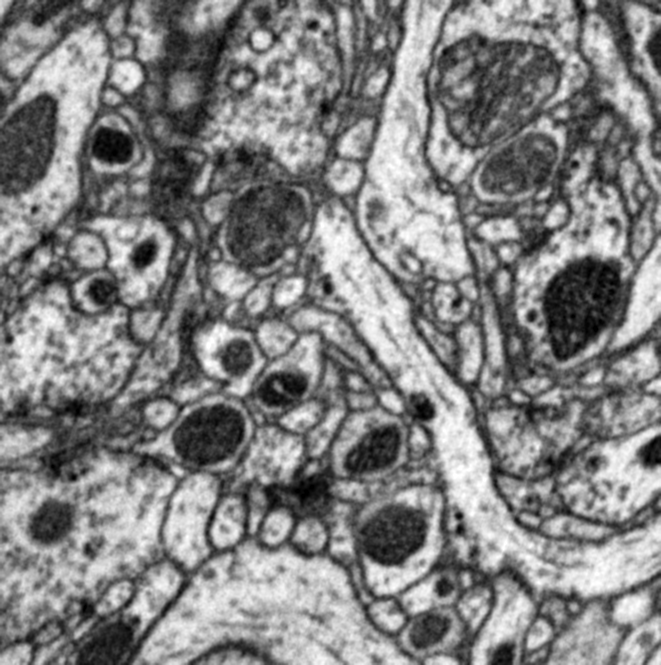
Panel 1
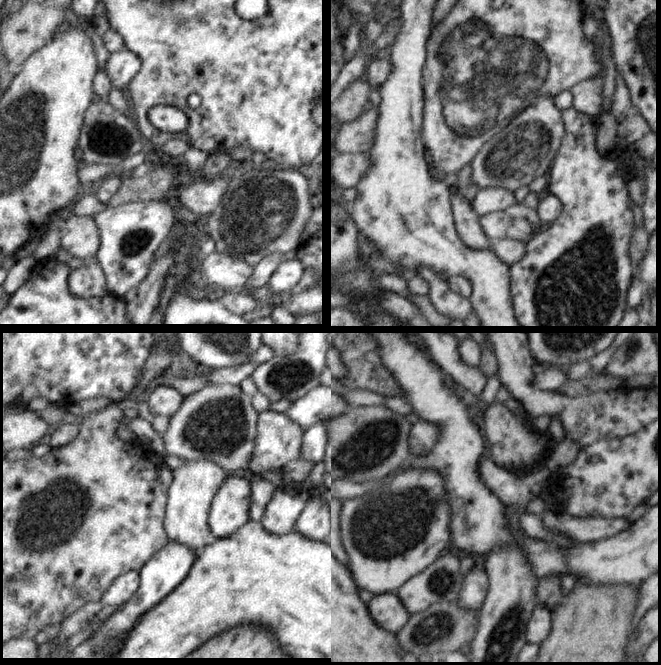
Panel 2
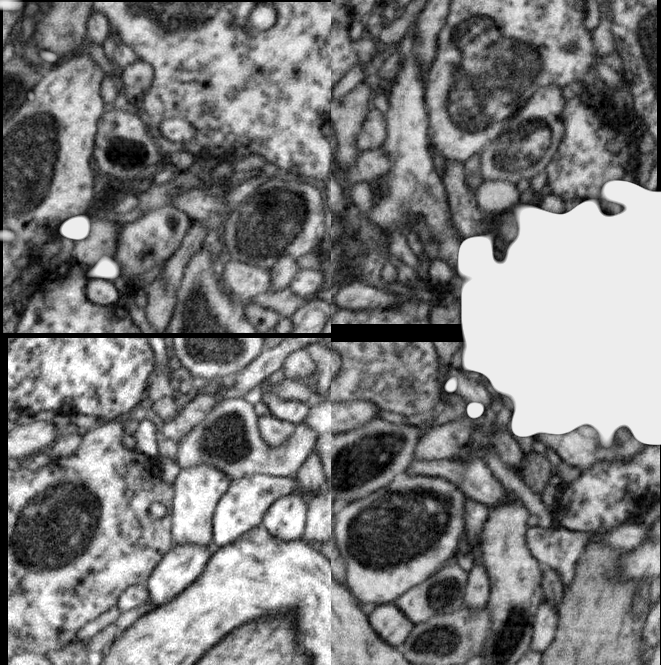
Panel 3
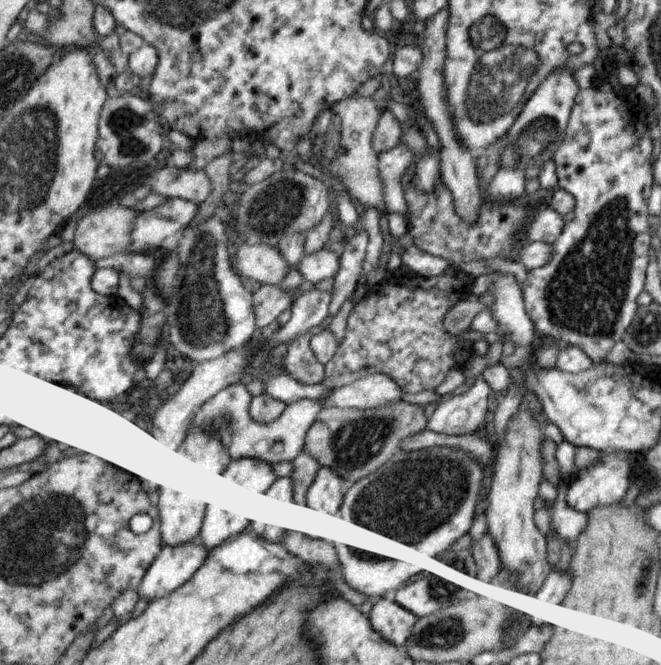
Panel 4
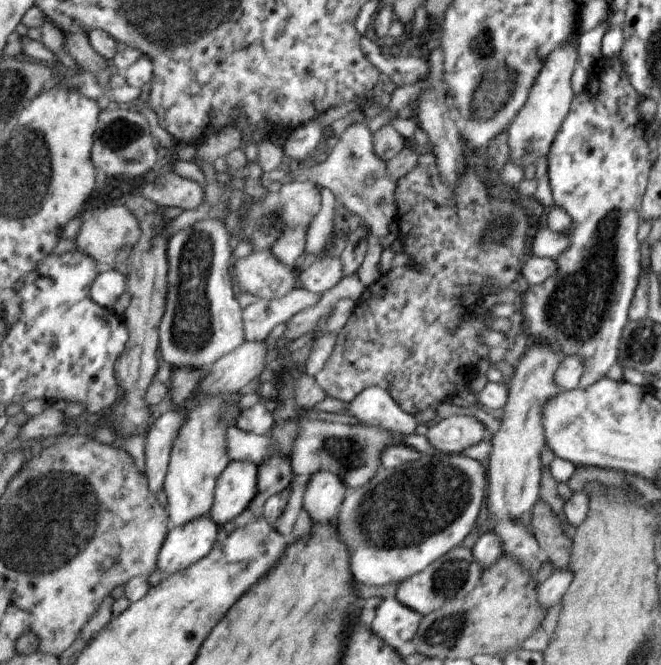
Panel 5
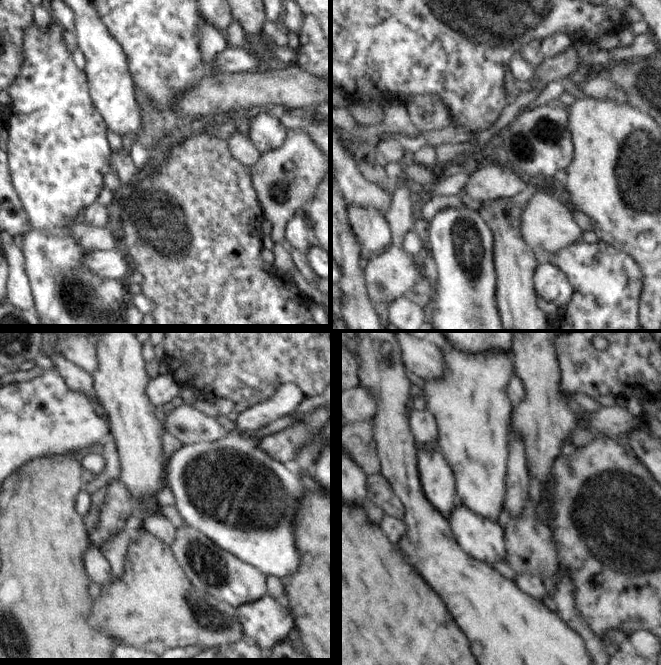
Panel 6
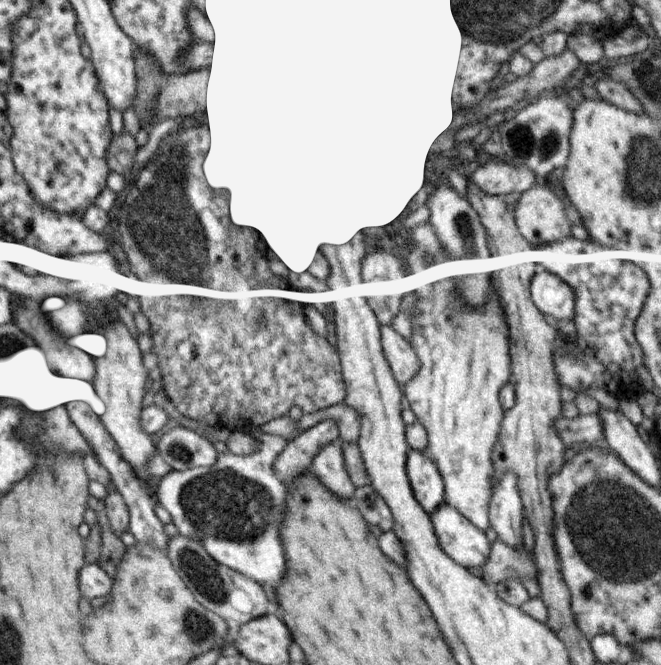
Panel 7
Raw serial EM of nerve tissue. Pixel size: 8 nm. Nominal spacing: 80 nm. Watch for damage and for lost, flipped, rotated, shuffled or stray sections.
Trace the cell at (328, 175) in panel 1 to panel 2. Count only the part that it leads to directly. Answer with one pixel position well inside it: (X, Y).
(345, 171)

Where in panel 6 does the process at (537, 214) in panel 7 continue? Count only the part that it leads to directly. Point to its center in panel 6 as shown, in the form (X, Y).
(546, 225)

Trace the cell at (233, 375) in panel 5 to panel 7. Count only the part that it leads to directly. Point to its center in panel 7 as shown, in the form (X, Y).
(401, 355)

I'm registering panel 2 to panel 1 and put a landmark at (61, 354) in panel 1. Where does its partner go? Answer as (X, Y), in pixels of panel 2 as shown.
(63, 347)

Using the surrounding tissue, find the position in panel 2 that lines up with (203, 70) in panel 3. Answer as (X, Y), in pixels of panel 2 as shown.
(192, 59)

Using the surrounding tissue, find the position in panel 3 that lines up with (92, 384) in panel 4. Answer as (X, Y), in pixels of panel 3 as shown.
(90, 408)

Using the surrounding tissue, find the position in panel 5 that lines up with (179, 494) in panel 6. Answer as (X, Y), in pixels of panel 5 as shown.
(480, 501)

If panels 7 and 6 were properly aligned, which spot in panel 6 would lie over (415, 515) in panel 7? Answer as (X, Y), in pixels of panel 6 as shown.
(426, 505)

